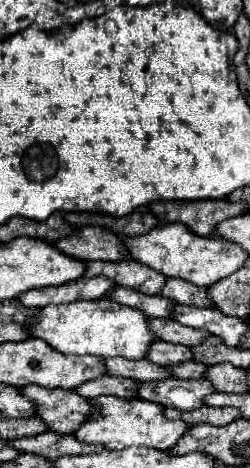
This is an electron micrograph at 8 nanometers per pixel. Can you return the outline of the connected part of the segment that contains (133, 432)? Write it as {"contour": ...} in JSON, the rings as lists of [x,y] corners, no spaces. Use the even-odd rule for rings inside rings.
{"contour":[[[98,397],[94,399],[94,415],[74,435],[84,443],[102,443],[108,449],[126,449],[130,445],[154,447],[170,451],[178,439],[190,429],[188,423],[170,421],[164,417],[164,407],[158,403],[146,403],[144,399],[122,399],[122,397]]]}

